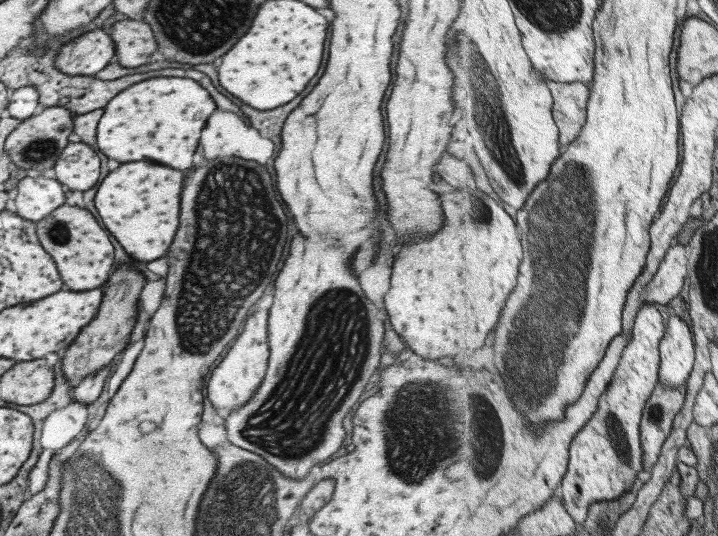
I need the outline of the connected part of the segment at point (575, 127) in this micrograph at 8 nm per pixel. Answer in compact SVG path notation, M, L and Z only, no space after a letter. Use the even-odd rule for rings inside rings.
M549 81L555 96L555 116L561 127L564 149L570 146L585 130L588 122L588 102L592 94L589 83L562 83Z

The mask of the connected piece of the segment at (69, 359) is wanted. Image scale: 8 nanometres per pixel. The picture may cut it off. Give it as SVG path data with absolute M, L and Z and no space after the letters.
M130 264L116 266L110 274L110 282L102 286L103 297L97 314L86 324L76 335L76 338L69 344L63 362L63 375L68 380L75 380L75 376L93 375L95 372L108 367L116 358L118 353L123 353L135 327L136 316L139 311L139 298L147 278L142 271L132 268Z

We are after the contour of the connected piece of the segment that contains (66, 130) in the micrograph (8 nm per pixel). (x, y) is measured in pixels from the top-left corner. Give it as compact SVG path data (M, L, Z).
M45 107L37 114L30 116L9 134L4 143L5 151L10 157L13 167L24 170L38 170L44 172L55 165L63 148L69 143L68 136L73 132L73 113L67 108Z

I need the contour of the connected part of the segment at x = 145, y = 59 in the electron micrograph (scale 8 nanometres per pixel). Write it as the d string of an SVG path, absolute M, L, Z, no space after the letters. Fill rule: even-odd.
M121 20L112 24L106 31L109 31L115 44L115 61L122 66L130 68L147 64L157 50L153 30L144 20Z

